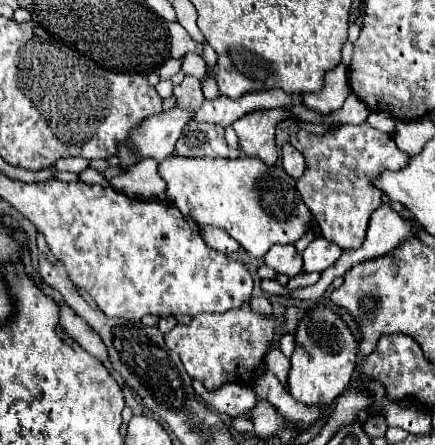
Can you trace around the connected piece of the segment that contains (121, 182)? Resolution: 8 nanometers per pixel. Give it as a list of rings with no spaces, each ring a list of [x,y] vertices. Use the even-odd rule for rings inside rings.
[[[143,160],[133,170],[107,178],[109,186],[137,200],[165,200],[165,182],[157,172],[157,160]]]

